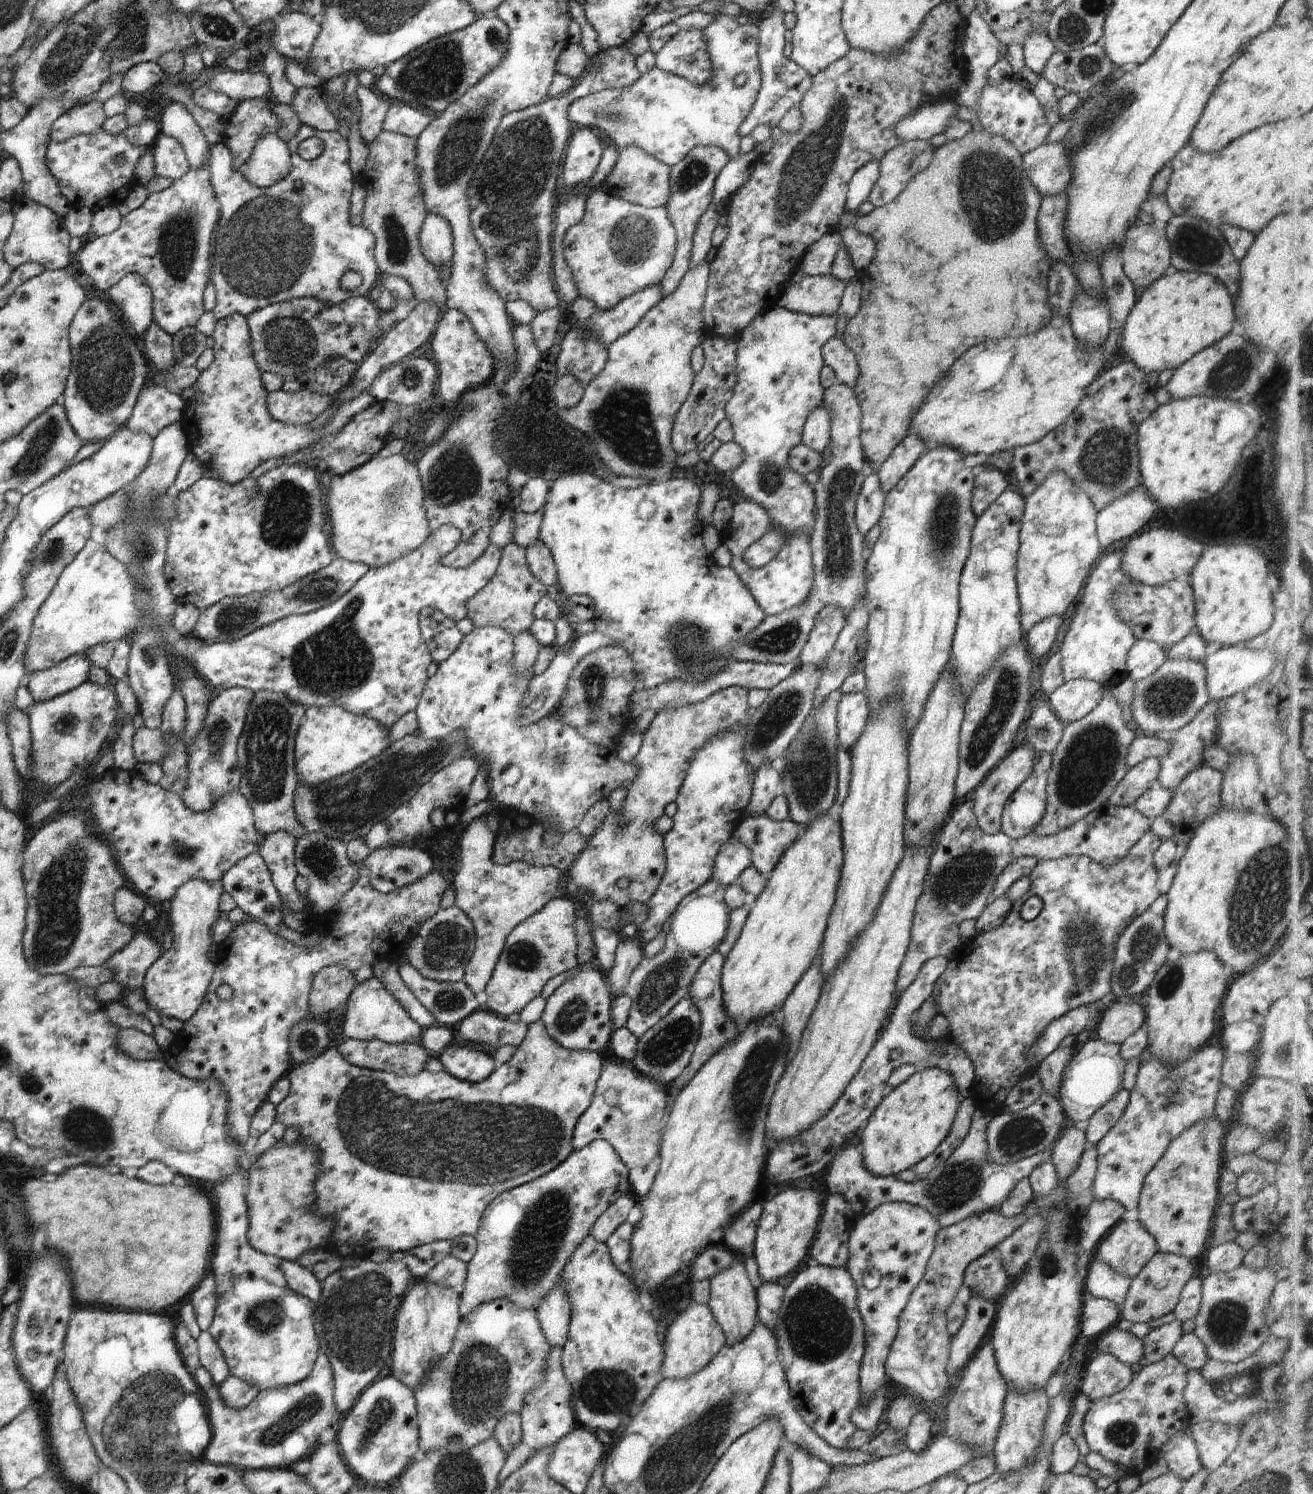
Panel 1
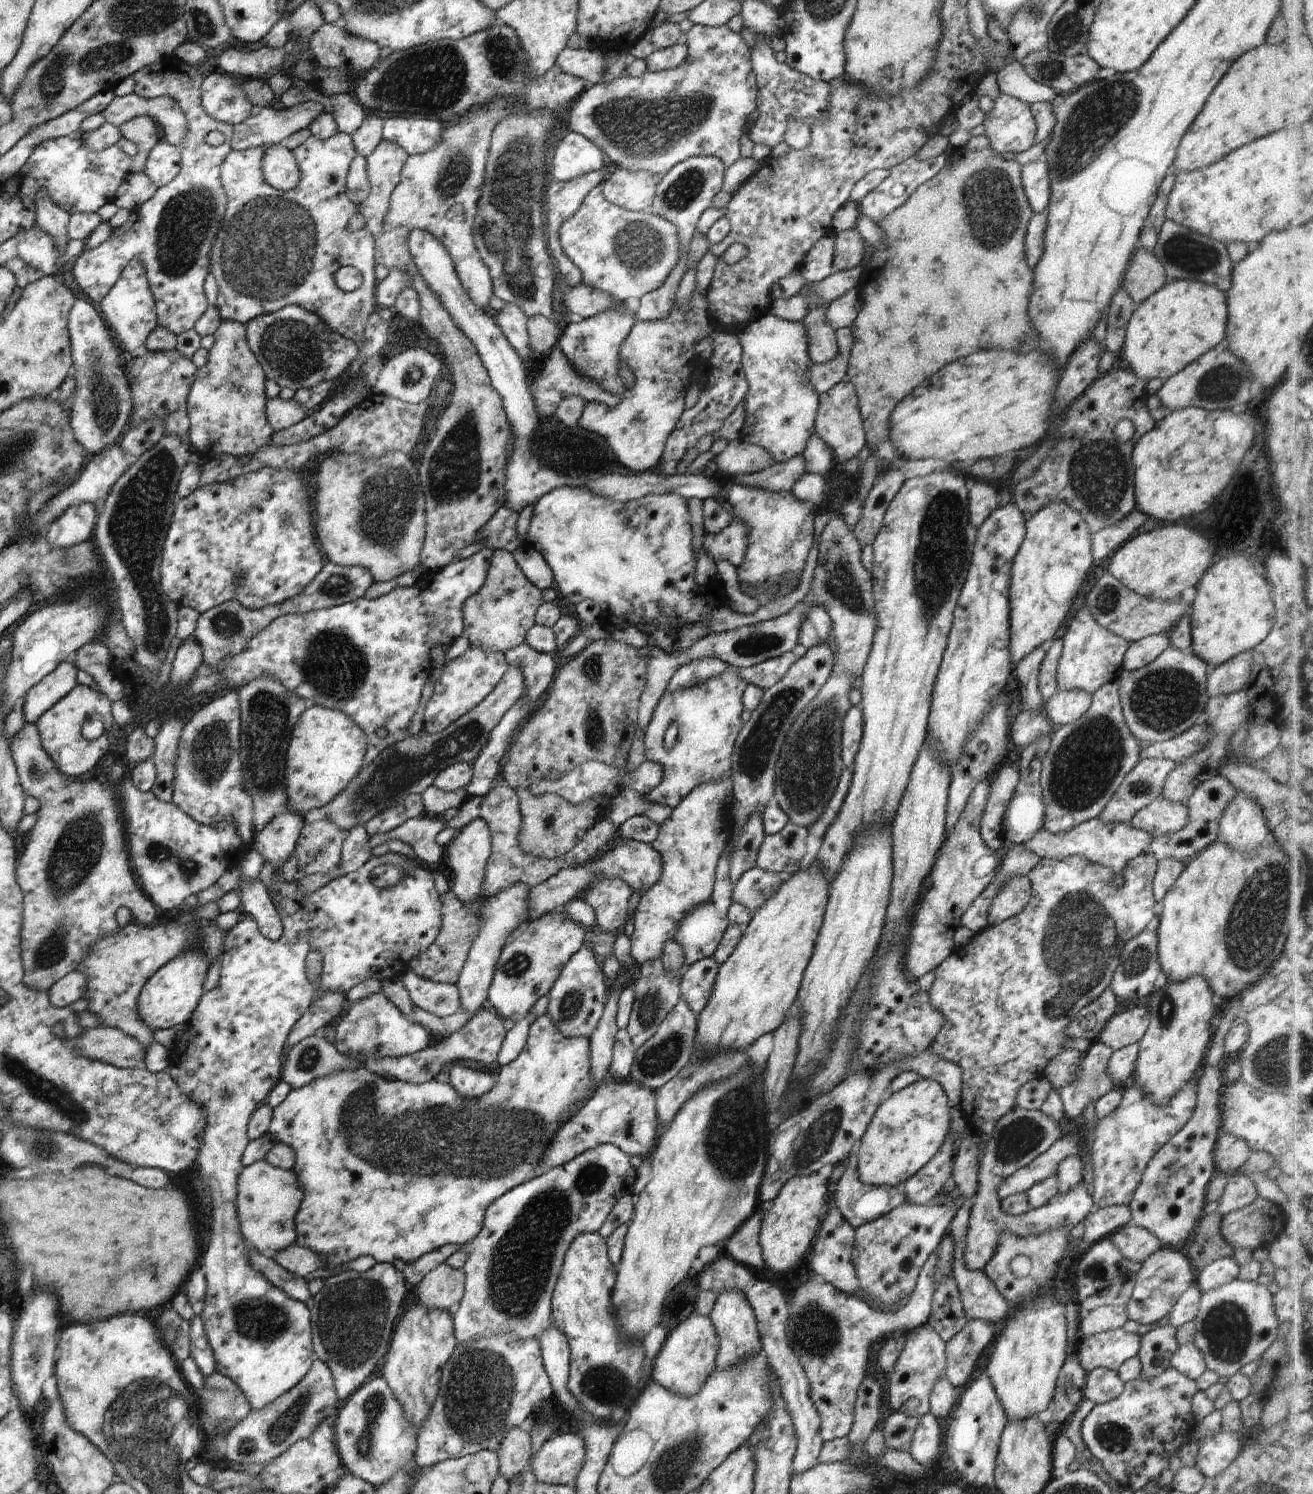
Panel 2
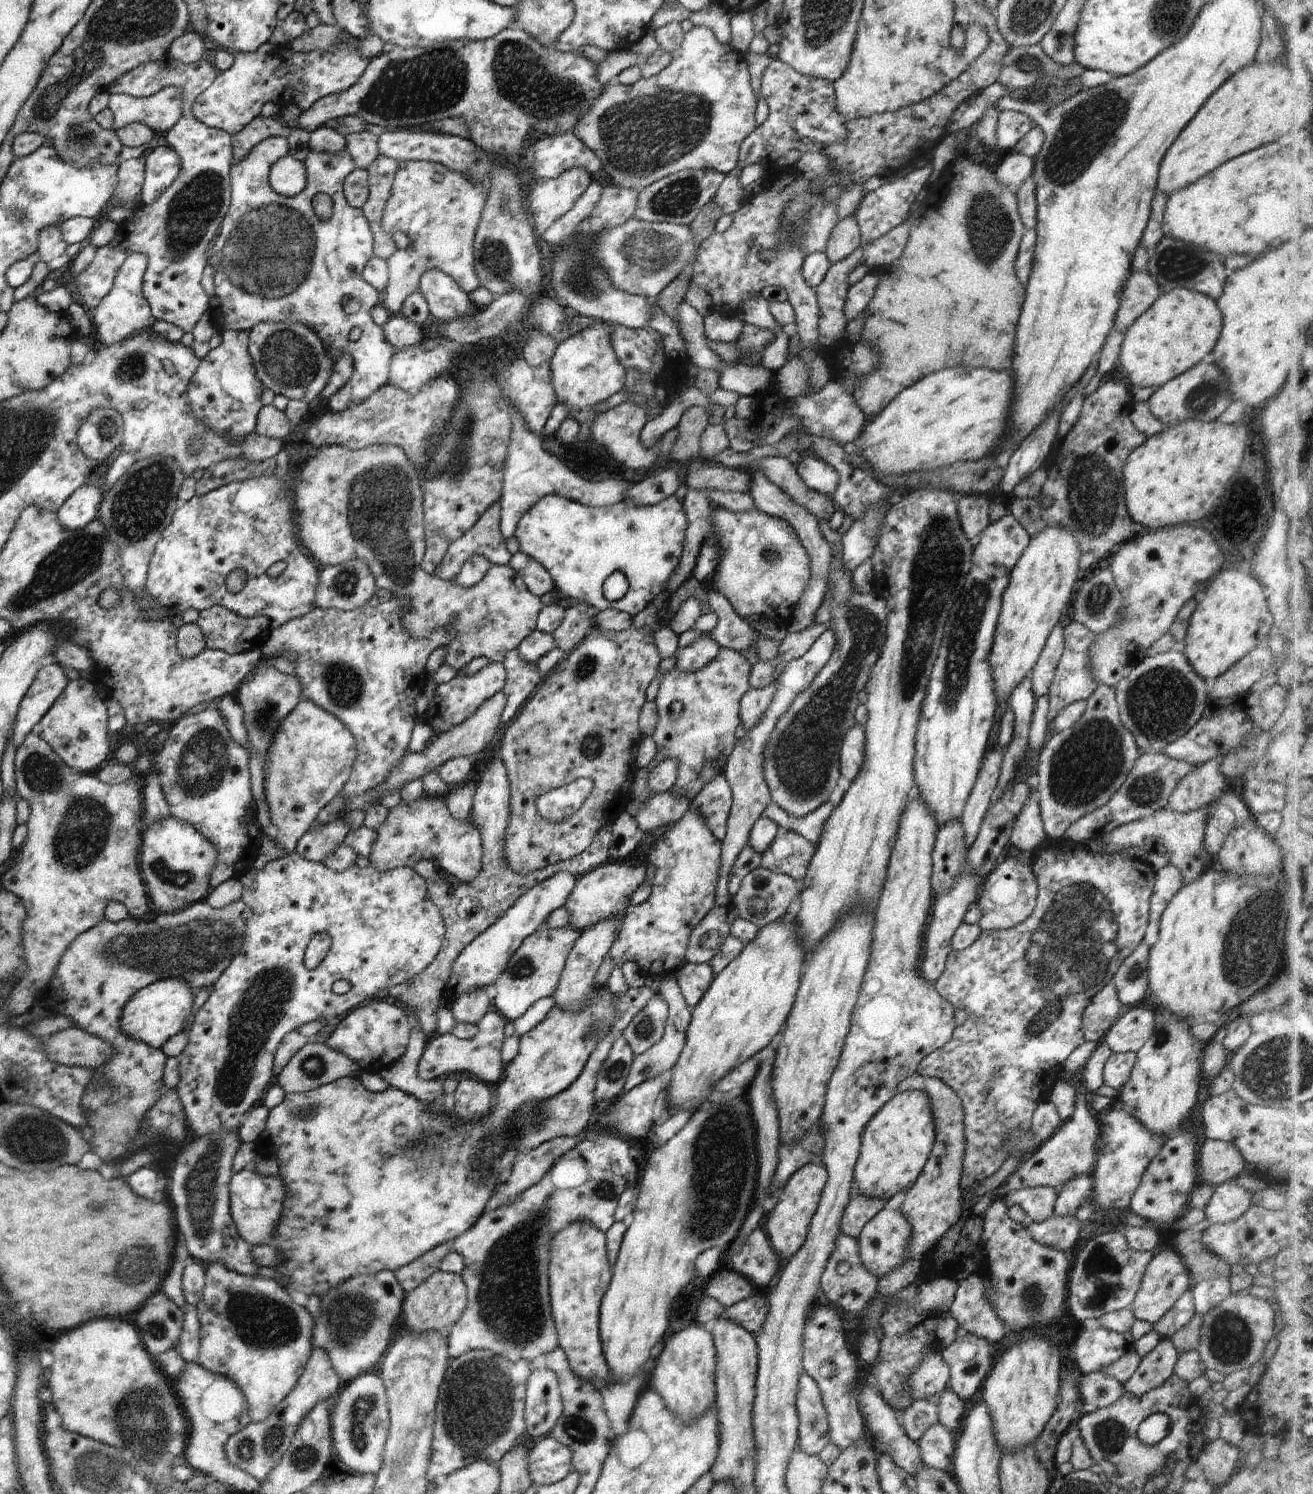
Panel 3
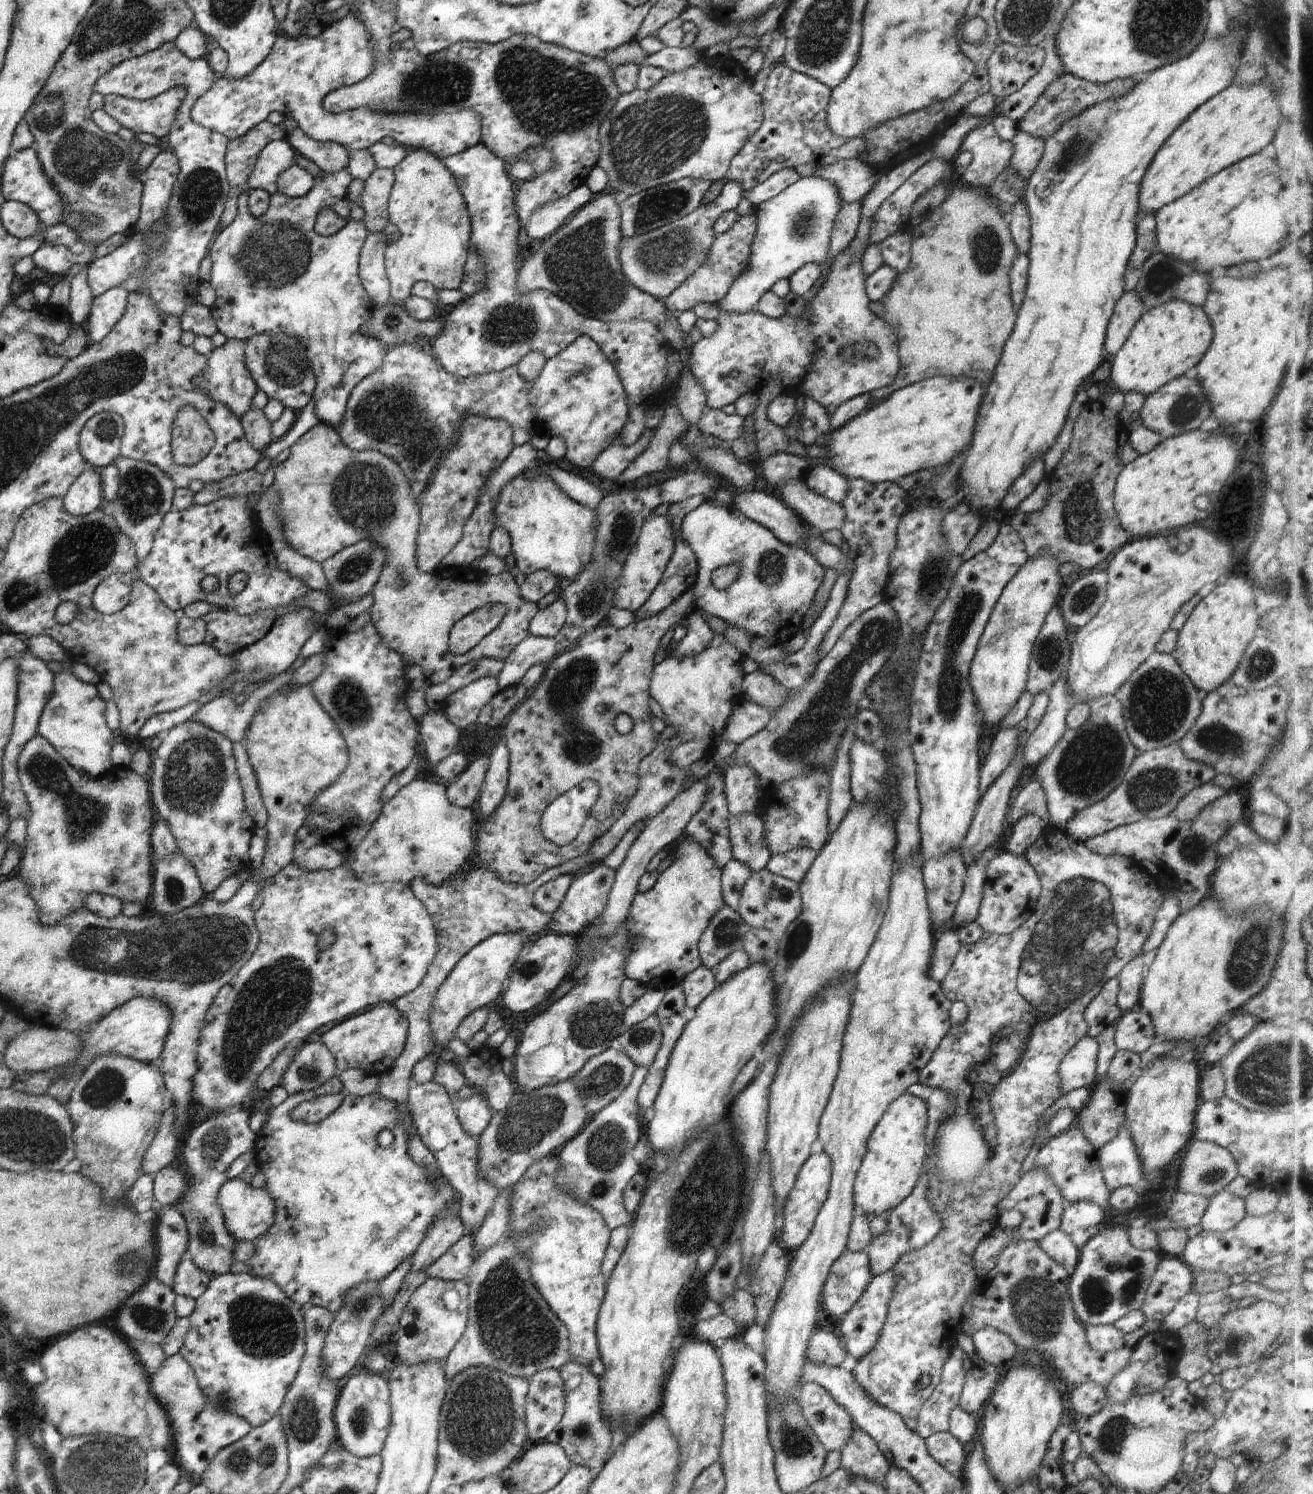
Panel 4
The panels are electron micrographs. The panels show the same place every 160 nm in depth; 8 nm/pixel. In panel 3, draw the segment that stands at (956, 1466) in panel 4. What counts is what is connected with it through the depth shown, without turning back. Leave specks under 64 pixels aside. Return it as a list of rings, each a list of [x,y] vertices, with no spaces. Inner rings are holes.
[[[940,1423],[932,1425],[919,1439],[919,1446],[923,1464],[946,1471],[953,1463],[956,1436]]]

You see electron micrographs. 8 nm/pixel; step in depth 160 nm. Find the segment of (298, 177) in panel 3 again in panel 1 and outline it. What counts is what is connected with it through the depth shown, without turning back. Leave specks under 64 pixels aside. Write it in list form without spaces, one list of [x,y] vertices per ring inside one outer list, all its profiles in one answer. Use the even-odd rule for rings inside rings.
[[[268,133],[258,139],[246,163],[246,180],[257,187],[269,187],[286,178],[291,169],[291,152],[276,133]]]

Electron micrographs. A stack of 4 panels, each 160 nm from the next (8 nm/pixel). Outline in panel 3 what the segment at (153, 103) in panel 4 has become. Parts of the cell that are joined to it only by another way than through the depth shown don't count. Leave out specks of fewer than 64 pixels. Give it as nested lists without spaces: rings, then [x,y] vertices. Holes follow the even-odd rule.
[[[163,87],[146,98],[111,94],[107,107],[112,111],[115,129],[142,123],[154,132],[168,132],[180,120],[182,101],[180,89]]]

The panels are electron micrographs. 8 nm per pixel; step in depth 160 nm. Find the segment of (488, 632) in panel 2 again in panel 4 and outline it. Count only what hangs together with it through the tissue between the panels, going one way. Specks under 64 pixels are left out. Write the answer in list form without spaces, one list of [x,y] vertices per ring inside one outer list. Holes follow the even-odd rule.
[[[320,422],[300,436],[289,449],[289,457],[273,468],[275,474],[273,489],[279,495],[277,517],[281,519],[285,541],[302,556],[318,564],[322,564],[343,548],[348,548],[361,540],[381,546],[387,554],[385,557],[387,561],[381,570],[378,582],[372,589],[373,604],[368,614],[382,642],[390,650],[399,653],[410,665],[419,666],[428,684],[446,682],[458,668],[462,668],[472,660],[494,658],[504,661],[510,656],[514,647],[530,635],[529,622],[539,608],[537,603],[526,602],[520,596],[519,577],[515,573],[504,571],[499,575],[483,574],[483,580],[482,578],[473,580],[460,573],[429,575],[420,572],[415,552],[421,508],[418,499],[411,494],[407,478],[392,458],[374,450],[350,450],[343,443],[336,429]],[[487,604],[507,606],[506,614],[499,625],[467,653],[461,655],[450,653],[449,634],[454,623]]]

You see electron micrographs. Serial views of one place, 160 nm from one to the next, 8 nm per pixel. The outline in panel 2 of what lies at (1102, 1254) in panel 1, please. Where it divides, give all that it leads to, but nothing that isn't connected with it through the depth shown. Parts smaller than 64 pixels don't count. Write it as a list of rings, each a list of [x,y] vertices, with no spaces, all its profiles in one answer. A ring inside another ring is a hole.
[[[1134,1224],[1122,1227],[1110,1238],[1126,1258],[1140,1264],[1164,1246],[1155,1234]]]

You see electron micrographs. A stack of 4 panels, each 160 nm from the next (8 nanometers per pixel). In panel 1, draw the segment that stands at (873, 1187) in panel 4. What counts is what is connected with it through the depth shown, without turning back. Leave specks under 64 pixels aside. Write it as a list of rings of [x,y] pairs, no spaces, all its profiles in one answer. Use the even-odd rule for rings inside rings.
[[[943,1066],[916,1071],[906,1082],[893,1088],[873,1110],[872,1116],[860,1132],[860,1151],[866,1170],[877,1177],[895,1177],[932,1154],[949,1133],[960,1099],[961,1096],[953,1081],[952,1069]]]

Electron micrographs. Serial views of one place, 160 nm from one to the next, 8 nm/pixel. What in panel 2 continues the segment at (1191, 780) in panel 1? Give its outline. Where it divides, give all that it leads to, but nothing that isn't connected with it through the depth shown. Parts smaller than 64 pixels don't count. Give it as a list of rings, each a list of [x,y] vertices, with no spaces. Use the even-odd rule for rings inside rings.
[[[1216,775],[1214,778],[1203,782],[1187,799],[1184,804],[1189,810],[1187,825],[1178,832],[1153,839],[1148,847],[1149,854],[1154,855],[1157,864],[1164,859],[1176,859],[1187,862],[1207,846],[1210,846],[1219,836],[1219,820],[1225,808],[1235,798],[1236,790],[1226,778]]]

